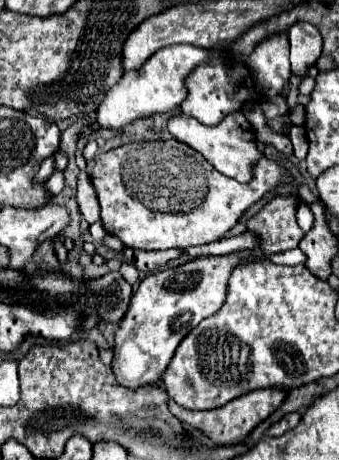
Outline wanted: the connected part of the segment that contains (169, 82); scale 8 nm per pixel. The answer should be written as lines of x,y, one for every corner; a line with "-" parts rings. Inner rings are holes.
167,46
165,50
157,50
157,54
153,54
153,58
149,58
141,68
129,70
121,76
121,80
111,86
105,102
99,106
97,110
97,120
91,122
81,136
99,130
99,128
121,128
131,124
135,118
143,118
143,116
151,116
155,112
167,112
177,108
185,96
187,90
183,86
185,76
199,64
205,64
207,58
207,50
201,50
197,46

